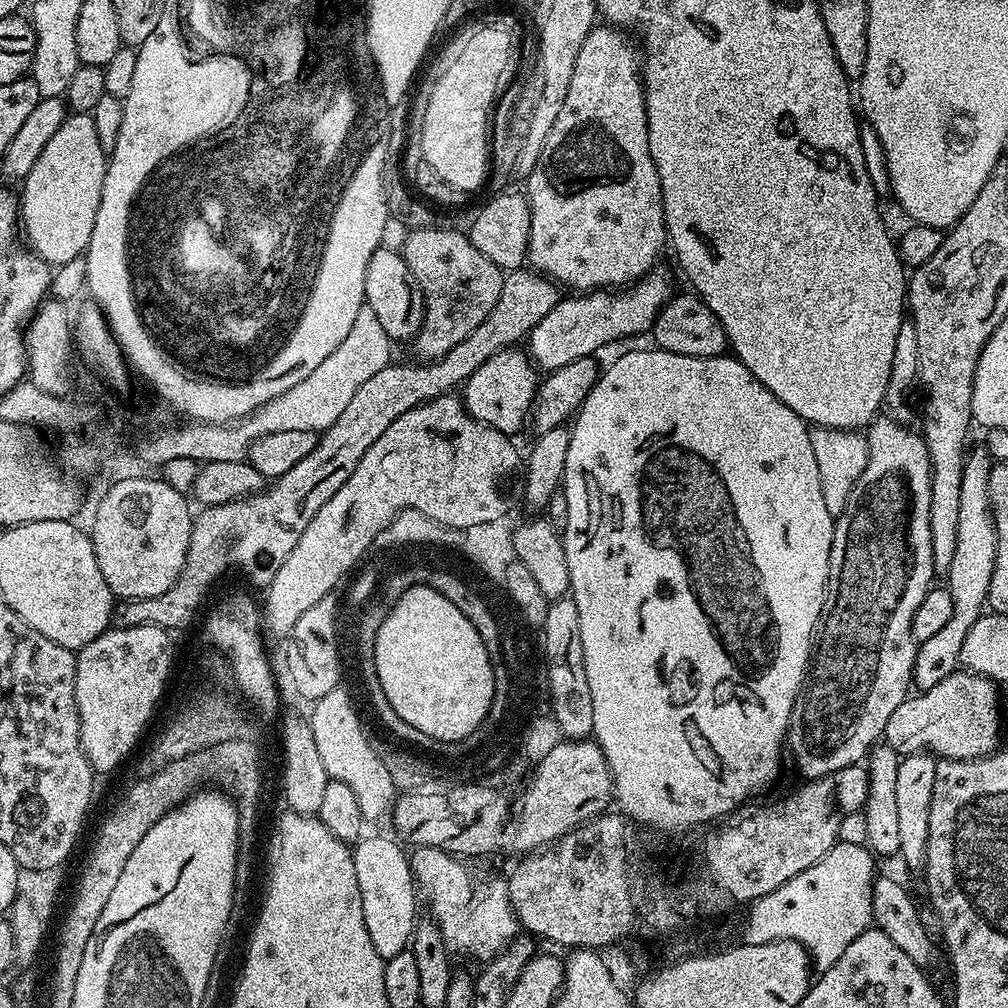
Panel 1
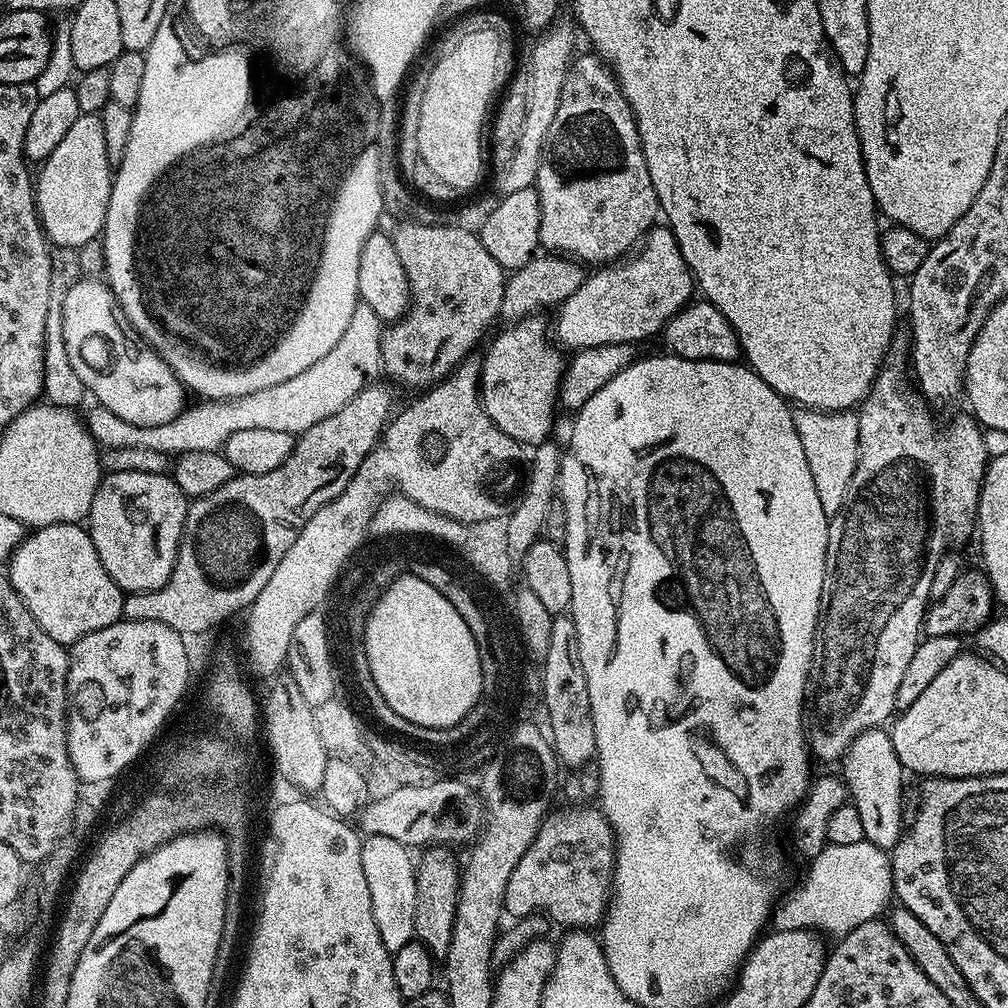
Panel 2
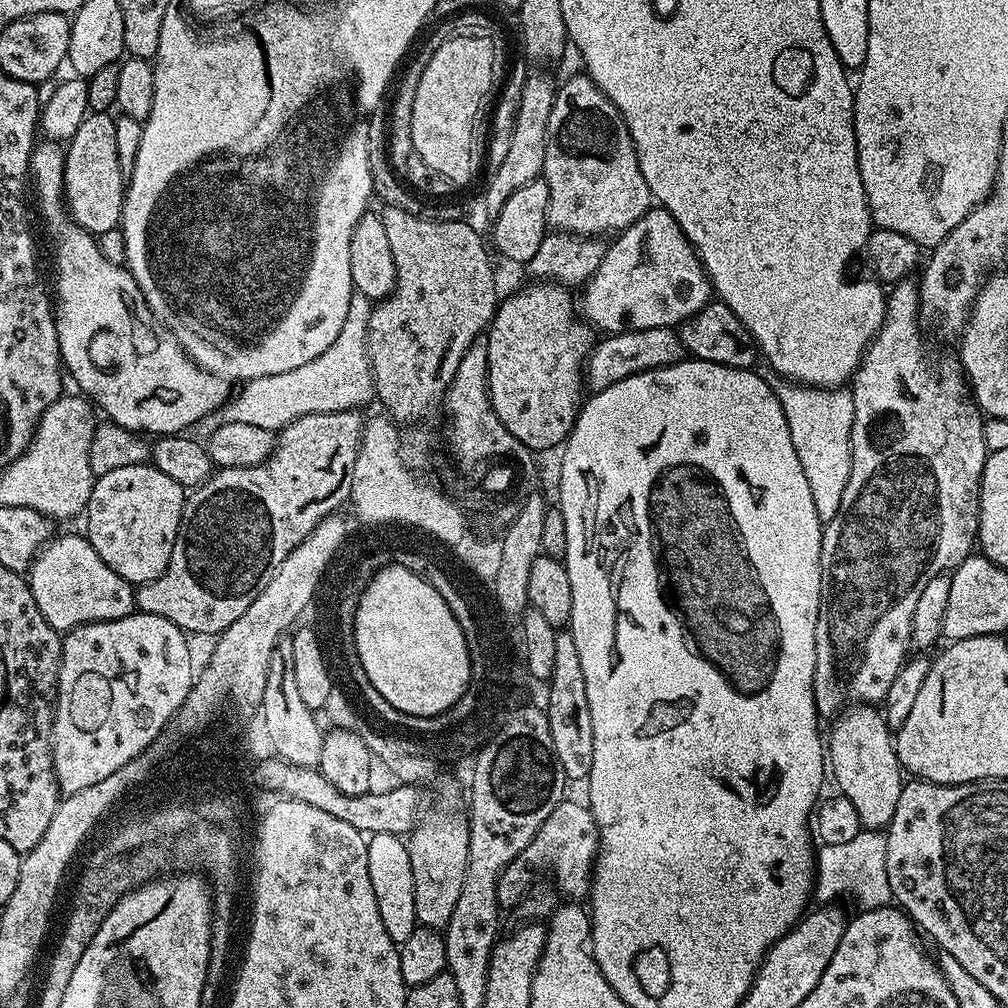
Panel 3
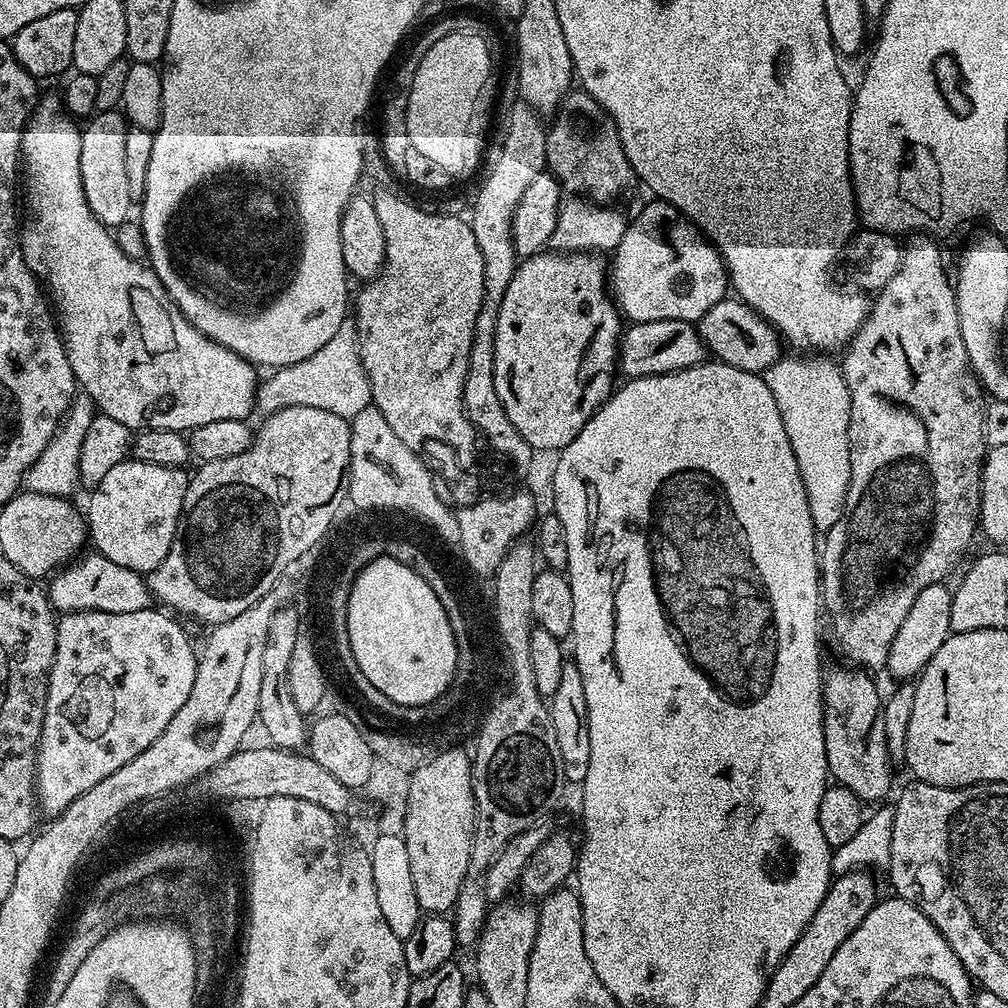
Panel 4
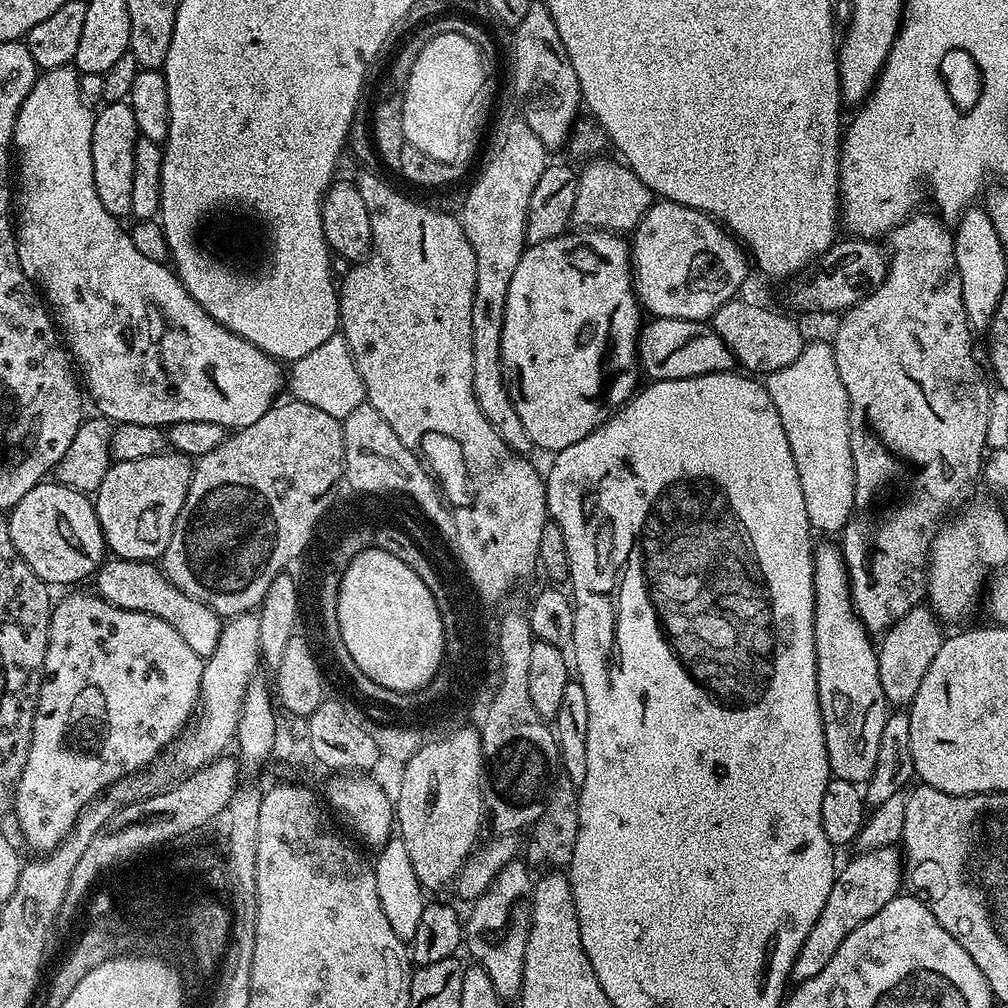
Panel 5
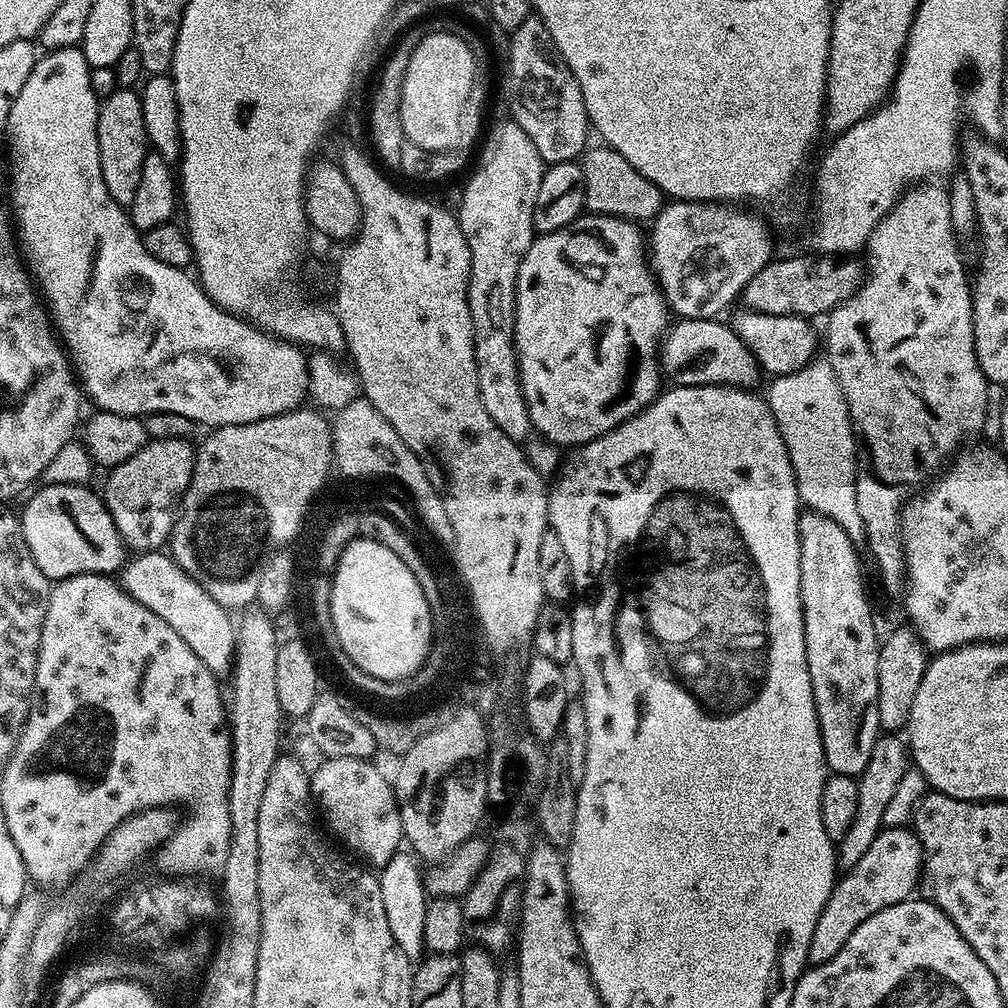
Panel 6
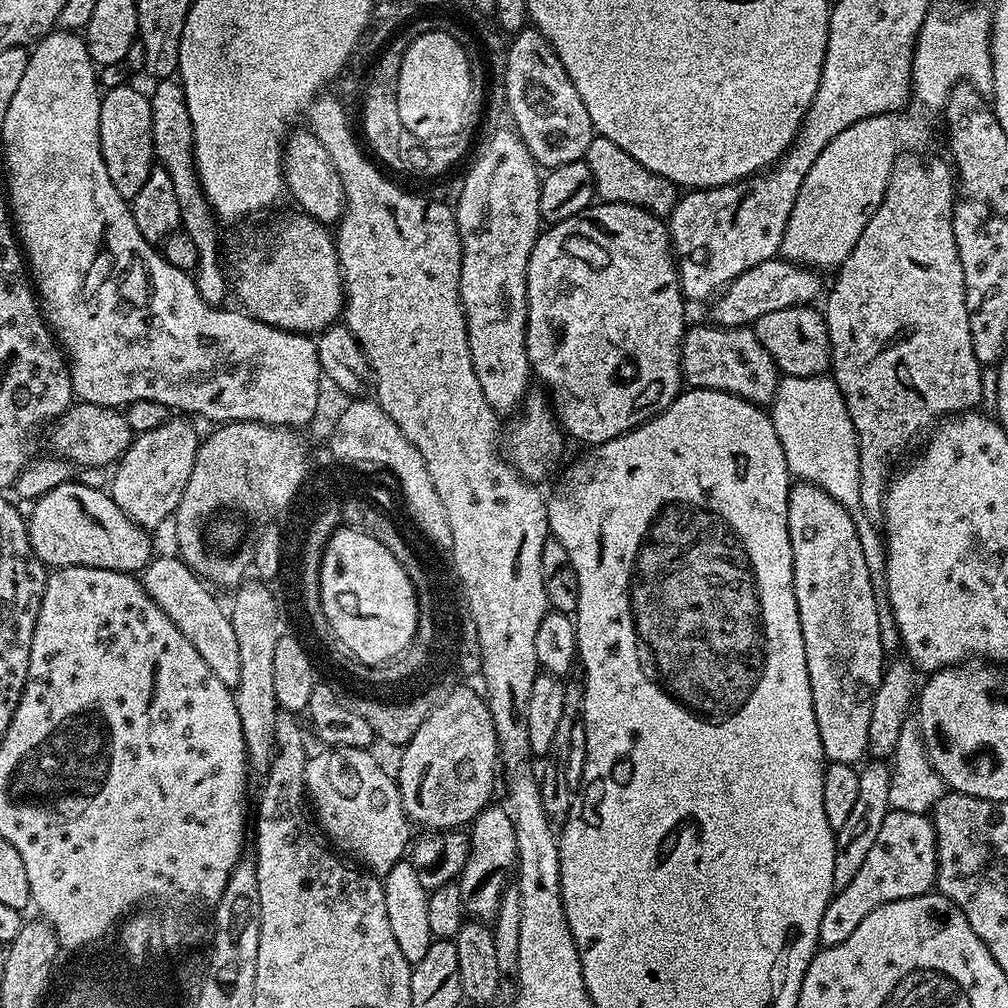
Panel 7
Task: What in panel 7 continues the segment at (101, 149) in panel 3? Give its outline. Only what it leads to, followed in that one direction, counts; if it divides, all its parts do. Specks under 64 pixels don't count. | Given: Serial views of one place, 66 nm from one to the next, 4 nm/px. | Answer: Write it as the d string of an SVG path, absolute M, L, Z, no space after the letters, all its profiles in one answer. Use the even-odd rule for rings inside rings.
M123 84L109 88L103 93L100 102L100 145L102 158L106 162L106 174L110 174L114 190L118 190L118 194L122 194L122 198L129 202L134 194L138 194L138 190L142 190L154 166L150 99L132 87Z

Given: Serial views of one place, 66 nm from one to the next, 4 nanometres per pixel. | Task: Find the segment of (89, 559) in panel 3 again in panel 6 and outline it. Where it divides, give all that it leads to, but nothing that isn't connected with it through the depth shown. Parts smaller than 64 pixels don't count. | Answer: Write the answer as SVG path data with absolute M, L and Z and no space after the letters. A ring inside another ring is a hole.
M167 551L133 555L120 569L118 583L127 590L130 598L142 602L146 610L158 614L166 626L172 627L174 634L178 634L178 638L182 638L182 642L186 642L186 646L190 646L190 650L194 650L194 654L206 662L217 678L223 677L223 672L232 672L238 631L233 613L214 602L214 598L210 598L210 594L206 594L206 590L202 590L202 586L198 586L198 582L194 582L194 578L190 578L190 574L186 574L186 570L182 570L182 566L178 566Z

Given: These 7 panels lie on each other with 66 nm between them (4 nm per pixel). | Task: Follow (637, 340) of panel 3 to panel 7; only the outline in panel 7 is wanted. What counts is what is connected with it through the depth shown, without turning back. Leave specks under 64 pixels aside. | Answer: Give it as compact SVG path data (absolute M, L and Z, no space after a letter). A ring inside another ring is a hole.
M708 322L698 325L697 328L689 327L685 331L684 341L680 343L680 374L688 388L709 388L719 392L729 392L741 396L751 404L761 406L771 405L776 387L780 385L782 379L782 373L777 368L774 358L770 358L762 342L758 342L755 331L751 327L722 328Z

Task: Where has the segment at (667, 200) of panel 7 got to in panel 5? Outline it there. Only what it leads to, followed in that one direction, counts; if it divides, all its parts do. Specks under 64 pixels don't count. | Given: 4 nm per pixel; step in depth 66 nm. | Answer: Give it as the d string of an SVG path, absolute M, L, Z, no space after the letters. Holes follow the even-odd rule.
M592 158L584 169L579 169L574 194L572 224L581 229L603 228L605 232L631 233L654 203L654 193L645 186L642 178L634 174L627 164L605 158Z

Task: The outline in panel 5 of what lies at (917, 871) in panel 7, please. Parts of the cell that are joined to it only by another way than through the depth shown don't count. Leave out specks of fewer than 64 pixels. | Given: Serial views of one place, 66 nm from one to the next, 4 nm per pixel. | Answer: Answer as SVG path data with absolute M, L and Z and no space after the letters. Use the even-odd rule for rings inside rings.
M895 847L874 848L859 853L848 865L841 867L836 874L836 881L830 890L830 898L826 898L826 906L822 906L822 914L818 914L818 922L810 926L810 934L806 934L806 942L802 942L802 950L798 950L798 958L792 967L791 979L799 982L814 978L834 958L838 946L866 918L878 914L886 902L901 895L904 878L902 856Z

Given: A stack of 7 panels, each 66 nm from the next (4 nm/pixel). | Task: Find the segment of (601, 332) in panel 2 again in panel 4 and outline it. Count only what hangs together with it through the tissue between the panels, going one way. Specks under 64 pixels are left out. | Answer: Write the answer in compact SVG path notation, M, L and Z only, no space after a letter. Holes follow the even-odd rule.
M655 198L649 201L649 204L636 217L633 215L629 219L626 234L622 234L622 242L618 242L614 255L611 257L613 258L610 260L611 295L616 301L616 307L634 324L655 320L698 322L702 314L710 310L710 306L725 299L730 288L728 268L720 256L720 251L673 204Z

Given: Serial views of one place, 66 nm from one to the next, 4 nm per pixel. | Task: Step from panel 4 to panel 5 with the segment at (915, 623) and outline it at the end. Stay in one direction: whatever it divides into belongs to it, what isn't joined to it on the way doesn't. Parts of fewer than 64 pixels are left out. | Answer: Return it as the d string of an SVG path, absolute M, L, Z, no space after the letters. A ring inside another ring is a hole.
M917 606L910 609L898 622L894 622L887 632L883 633L879 642L876 657L878 658L878 682L882 682L882 694L888 699L889 705L911 705L914 694L918 694L918 686L922 686L922 678L926 678L926 670L930 662L934 662L934 654L944 645L945 633L940 633L941 621L928 606Z

